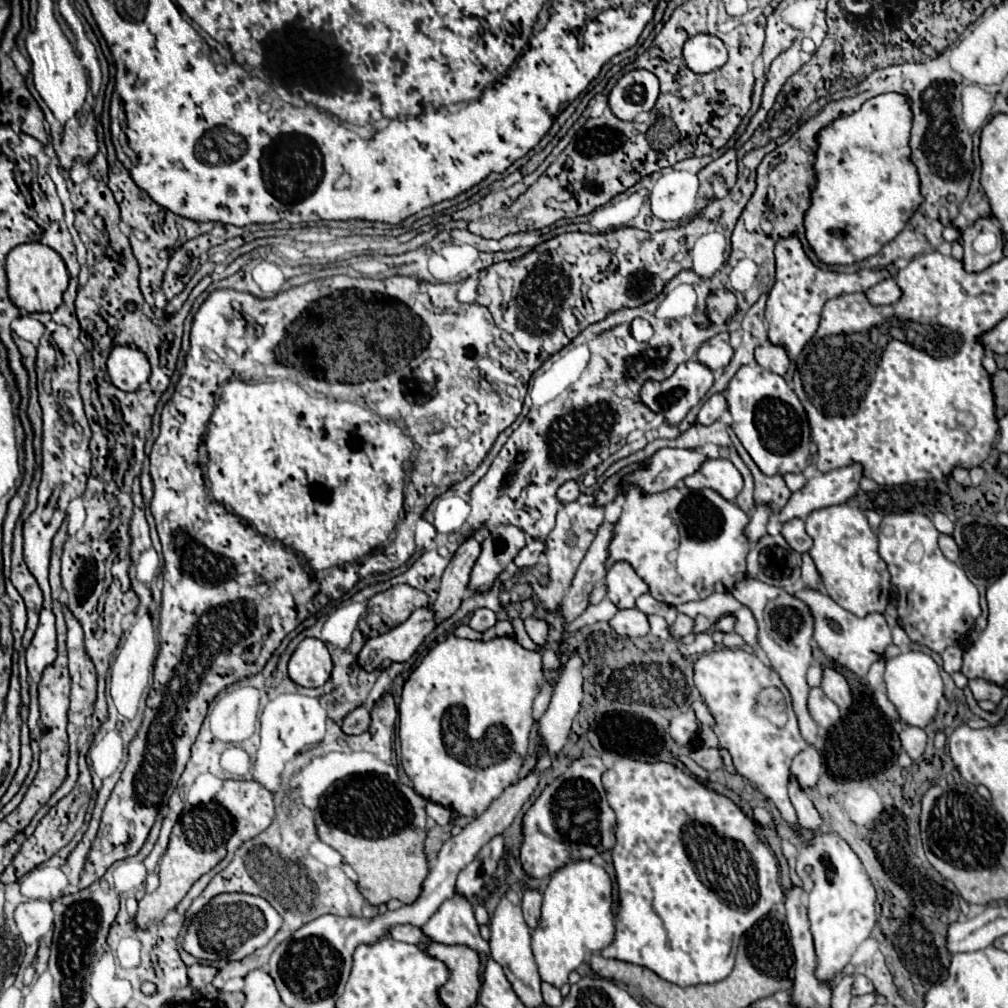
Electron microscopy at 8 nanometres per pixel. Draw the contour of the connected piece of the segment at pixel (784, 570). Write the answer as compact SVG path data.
M766 534L748 552L748 576L784 590L800 580L800 566L802 554L794 552L780 534Z

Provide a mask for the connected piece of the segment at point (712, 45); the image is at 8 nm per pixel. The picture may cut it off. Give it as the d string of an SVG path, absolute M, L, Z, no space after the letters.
M696 34L684 44L684 60L692 72L706 74L724 66L728 52L720 38L712 34Z

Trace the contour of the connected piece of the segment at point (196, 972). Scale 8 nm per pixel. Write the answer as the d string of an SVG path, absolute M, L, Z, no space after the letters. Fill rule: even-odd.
M194 964L194 966L188 968L190 984L192 984L192 988L196 988L196 990L208 986L208 984L214 980L216 974L218 974L218 968L214 968L214 966L210 966L210 964Z

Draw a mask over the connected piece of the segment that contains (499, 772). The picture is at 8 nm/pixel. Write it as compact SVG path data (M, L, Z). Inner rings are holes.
M450 636L444 642L436 644L428 652L428 656L418 664L418 668L410 674L410 678L406 680L404 690L402 690L402 700L400 700L400 706L398 706L400 708L398 736L400 736L400 742L402 742L402 766L404 766L404 772L408 774L408 778L412 780L414 790L420 796L424 796L426 800L432 800L436 804L442 804L446 808L456 810L460 816L478 818L490 806L490 802L496 800L502 794L502 790L506 786L510 786L518 778L518 772L522 768L524 756L528 752L530 730L534 726L532 700L538 694L542 680L544 680L544 672L542 672L542 656L540 656L540 652L524 650L514 638L494 638L490 642L482 642L482 640L474 642L474 640L462 640L462 638L456 638L456 636Z

